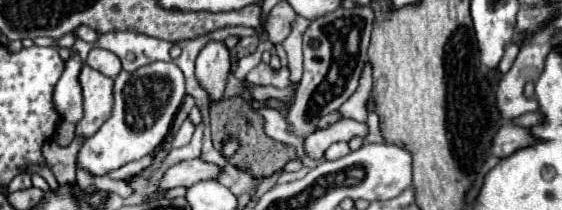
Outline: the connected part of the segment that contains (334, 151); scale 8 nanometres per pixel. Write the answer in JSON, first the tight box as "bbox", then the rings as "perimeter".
{"bbox":[324,141,350,161],"perimeter":[[[340,141],[340,143],[334,143],[334,145],[330,145],[330,147],[326,149],[324,157],[326,157],[328,161],[334,161],[334,159],[340,159],[340,157],[344,157],[344,155],[348,155],[348,153],[350,153],[350,147],[348,147],[348,143]]]}

